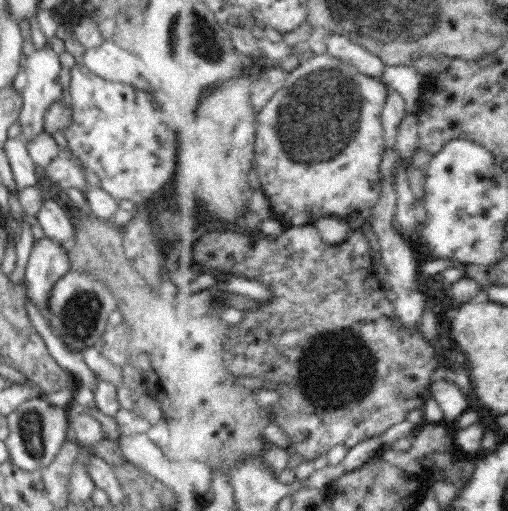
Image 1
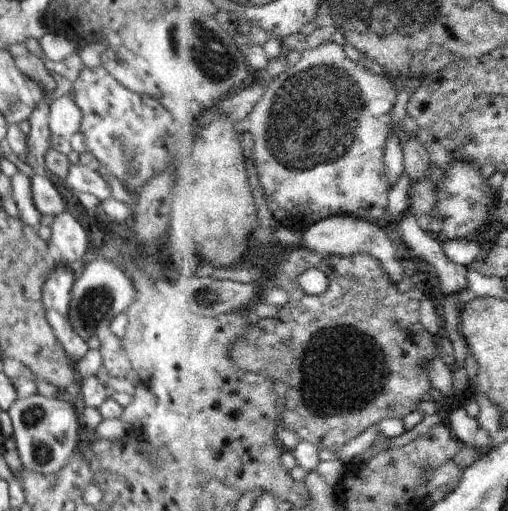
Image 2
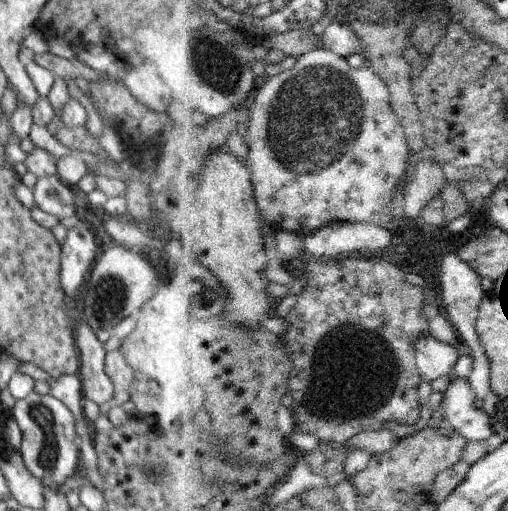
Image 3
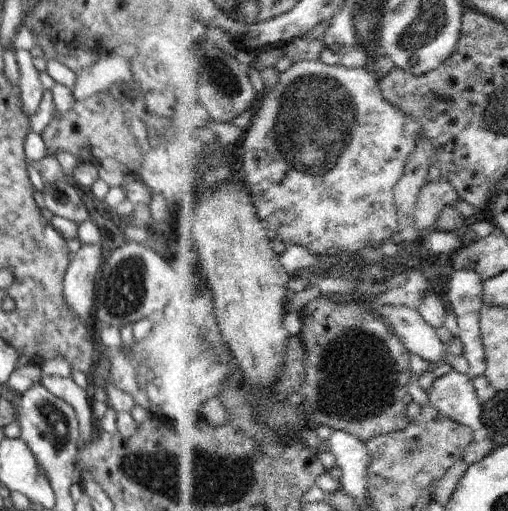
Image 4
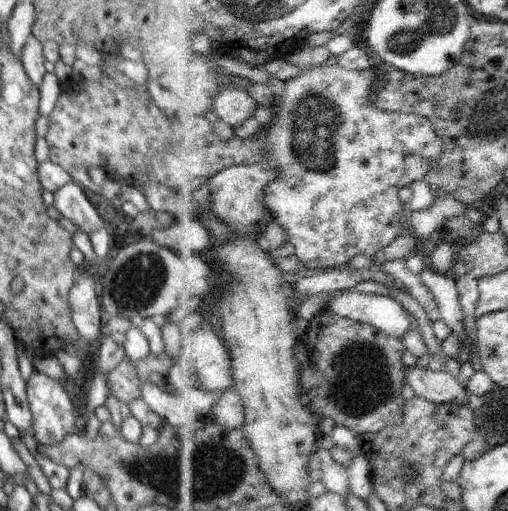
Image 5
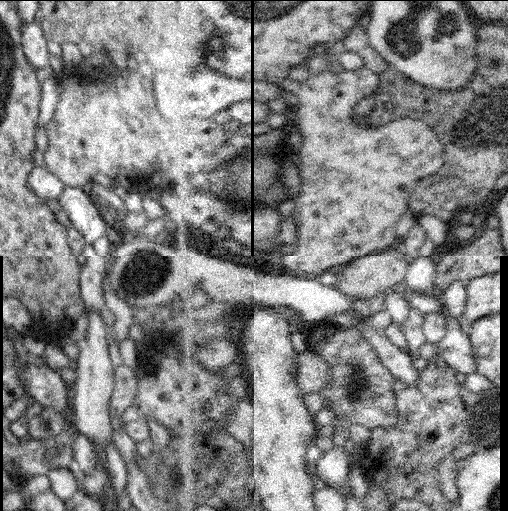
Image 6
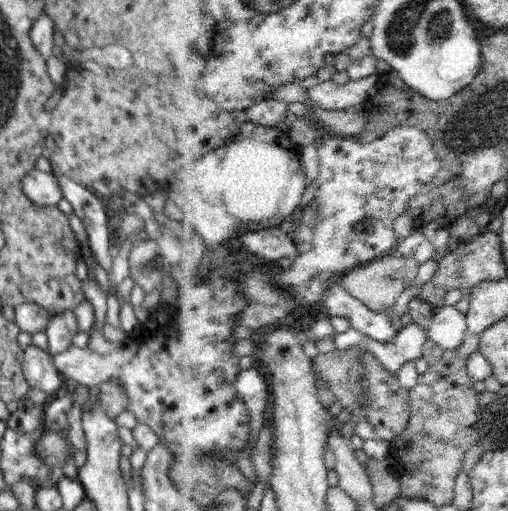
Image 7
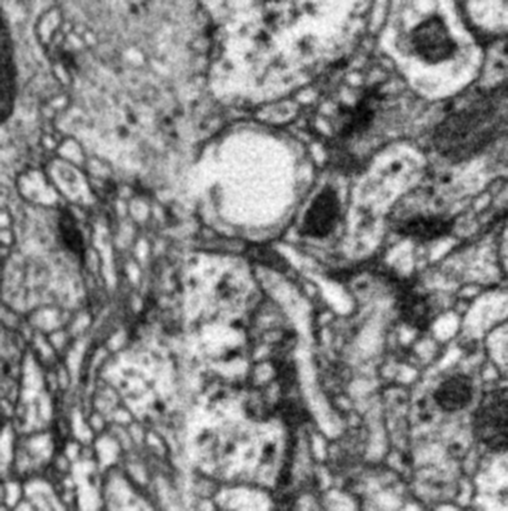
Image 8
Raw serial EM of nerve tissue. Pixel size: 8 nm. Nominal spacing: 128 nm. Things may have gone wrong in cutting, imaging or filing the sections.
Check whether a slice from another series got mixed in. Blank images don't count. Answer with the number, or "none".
none

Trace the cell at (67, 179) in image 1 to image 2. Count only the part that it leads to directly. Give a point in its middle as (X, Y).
(82, 179)

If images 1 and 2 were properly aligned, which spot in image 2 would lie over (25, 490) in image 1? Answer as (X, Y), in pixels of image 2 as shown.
(25, 490)

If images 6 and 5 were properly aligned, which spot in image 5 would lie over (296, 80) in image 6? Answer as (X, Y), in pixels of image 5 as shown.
(297, 79)

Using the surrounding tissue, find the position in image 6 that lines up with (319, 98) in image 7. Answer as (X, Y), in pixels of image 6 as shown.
(318, 99)

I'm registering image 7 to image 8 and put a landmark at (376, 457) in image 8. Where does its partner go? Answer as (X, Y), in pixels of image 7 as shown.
(376, 457)

